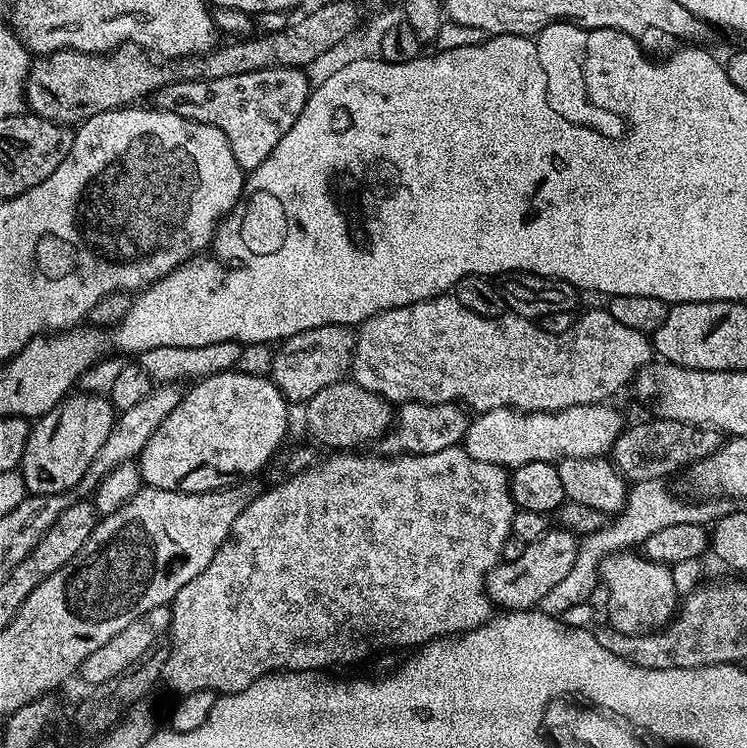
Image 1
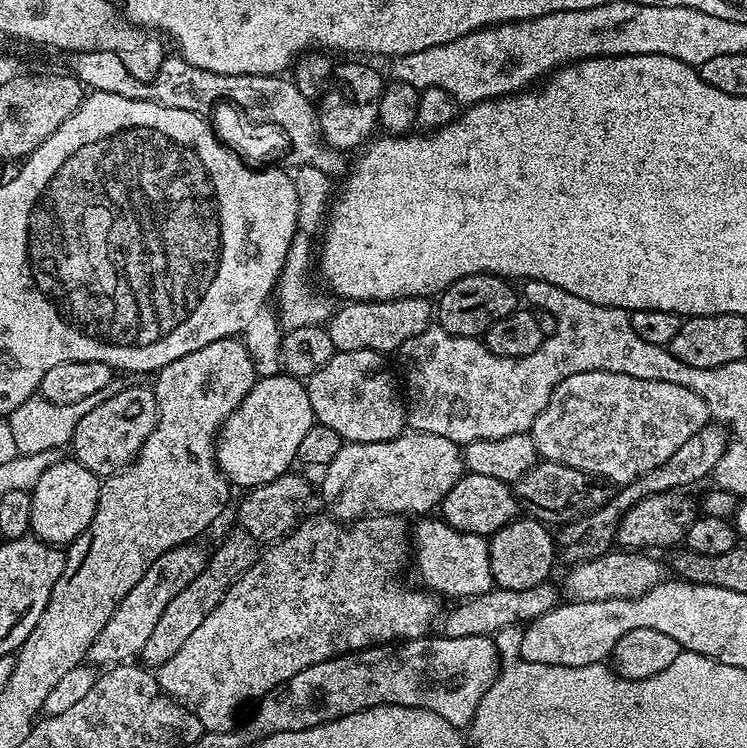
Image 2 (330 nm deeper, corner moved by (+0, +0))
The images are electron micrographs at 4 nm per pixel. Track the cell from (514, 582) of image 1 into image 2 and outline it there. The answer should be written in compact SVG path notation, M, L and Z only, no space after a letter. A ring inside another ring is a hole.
M709 422L701 432L690 442L680 446L675 454L662 466L650 470L650 474L642 474L634 482L623 485L620 492L613 495L604 503L604 507L594 513L596 525L592 528L592 540L576 540L572 544L572 560L579 562L591 560L593 556L602 556L613 547L616 540L616 528L620 525L620 520L624 513L628 512L633 504L640 500L645 500L648 496L653 496L659 492L671 492L676 489L687 489L687 484L696 484L699 480L707 481L712 475L714 466L718 466L718 458L728 449L730 443L730 433L725 425Z

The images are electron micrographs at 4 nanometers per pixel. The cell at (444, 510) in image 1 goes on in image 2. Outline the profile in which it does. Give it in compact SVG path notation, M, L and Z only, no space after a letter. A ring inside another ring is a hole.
M328 514L323 515L312 517L309 515L307 518L301 519L287 536L283 536L281 540L277 540L275 544L265 548L254 562L254 566L250 566L250 570L246 570L246 574L242 574L242 578L238 578L234 582L234 586L230 586L230 590L224 595L222 602L218 602L218 606L214 606L214 610L210 610L210 614L206 614L202 626L198 626L198 630L194 630L194 634L190 634L190 638L186 638L182 650L178 650L178 654L174 654L174 658L170 658L170 662L159 665L158 679L161 689L182 707L192 711L201 722L201 726L207 731L229 731L237 723L236 715L248 703L251 705L253 702L259 702L270 690L274 690L280 684L285 684L290 678L294 678L294 674L298 674L298 670L306 670L306 666L326 662L330 657L338 656L342 652L360 652L363 648L374 648L378 644L419 640L427 637L431 633L428 632L431 628L433 631L442 612L439 604L441 601L431 591L407 592L406 589L399 588L392 581L396 576L396 571L400 568L400 563L404 560L404 555L407 552L409 555L410 552L410 528L404 525L405 517L400 514L377 514L348 523L341 522Z

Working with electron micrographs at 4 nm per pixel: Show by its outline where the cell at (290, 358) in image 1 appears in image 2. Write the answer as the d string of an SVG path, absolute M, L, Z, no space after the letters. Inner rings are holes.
M402 296L393 300L354 300L344 302L333 311L327 322L330 342L337 352L376 351L395 353L410 338L422 334L434 320L434 304L423 296Z

